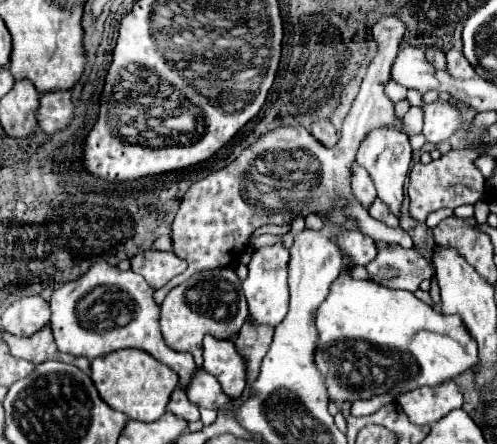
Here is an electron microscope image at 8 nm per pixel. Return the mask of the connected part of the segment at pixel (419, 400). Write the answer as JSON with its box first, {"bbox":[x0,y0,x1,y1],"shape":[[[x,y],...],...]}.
{"bbox":[397,381,463,425],"shape":[[[445,381],[435,389],[415,389],[399,395],[397,403],[415,425],[431,425],[443,419],[449,411],[463,405],[463,395],[453,381]]]}

